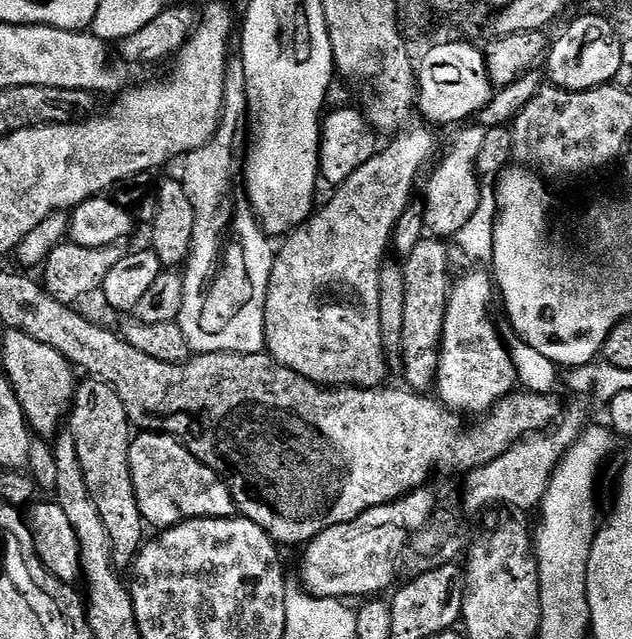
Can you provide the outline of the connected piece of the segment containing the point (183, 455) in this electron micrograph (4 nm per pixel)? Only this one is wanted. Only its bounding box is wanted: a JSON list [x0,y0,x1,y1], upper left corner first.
[130,431,230,530]

